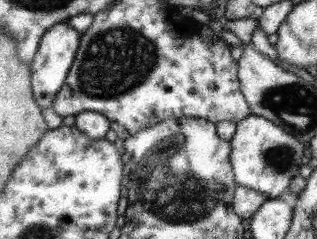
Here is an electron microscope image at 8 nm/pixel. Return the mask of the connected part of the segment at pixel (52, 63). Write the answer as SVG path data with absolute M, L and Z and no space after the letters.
M67 21L59 25L55 24L42 37L42 41L38 45L37 55L35 55L30 67L33 70L34 96L43 108L52 107L57 94L61 92L61 88L65 85L68 71L75 61L80 46L80 37L78 31L75 31Z

